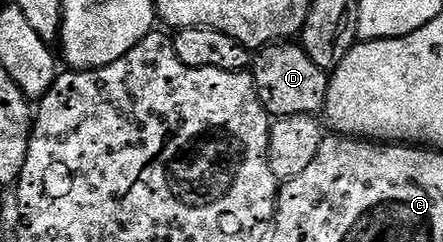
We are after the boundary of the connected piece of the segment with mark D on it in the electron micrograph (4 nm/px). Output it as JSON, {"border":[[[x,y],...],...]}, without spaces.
{"border":[[[295,41],[278,42],[275,46],[265,46],[264,49],[255,51],[250,73],[260,103],[273,119],[303,114],[316,116],[327,107],[329,71],[318,68],[318,64],[310,60],[303,45]]]}

